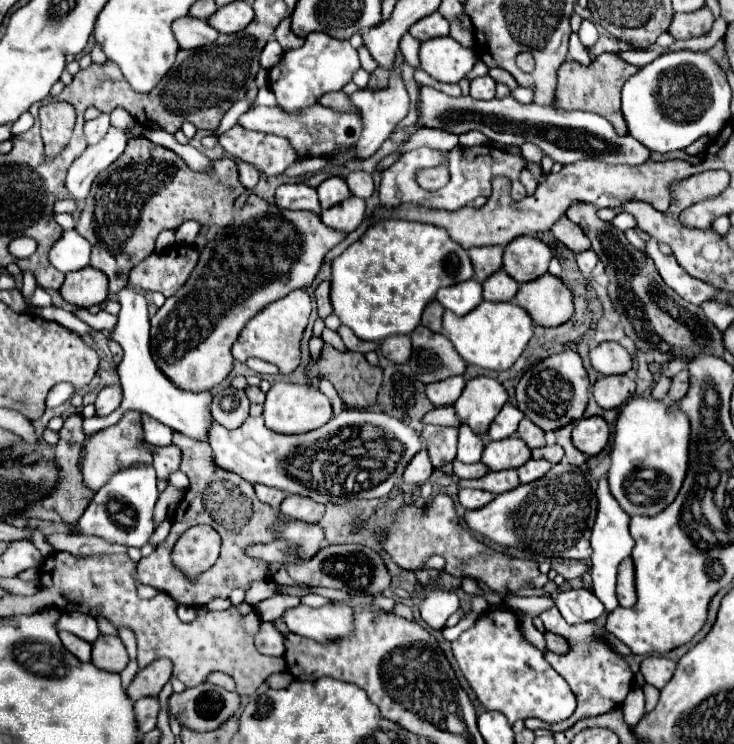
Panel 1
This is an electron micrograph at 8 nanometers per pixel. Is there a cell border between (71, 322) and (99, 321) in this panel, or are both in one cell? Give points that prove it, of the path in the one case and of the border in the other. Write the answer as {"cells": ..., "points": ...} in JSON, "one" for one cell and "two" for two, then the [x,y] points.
{"cells":"two","points":[[73,313],[74,316],[77,316],[80,320],[82,320],[82,322],[89,324],[93,329]]}

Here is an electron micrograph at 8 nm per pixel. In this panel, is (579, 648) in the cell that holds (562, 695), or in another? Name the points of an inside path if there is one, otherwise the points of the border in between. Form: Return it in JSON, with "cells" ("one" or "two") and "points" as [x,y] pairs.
{"cells":"two","points":[[558,723],[567,720],[577,710],[577,700],[568,682],[556,672],[555,668],[550,666],[546,659]]}

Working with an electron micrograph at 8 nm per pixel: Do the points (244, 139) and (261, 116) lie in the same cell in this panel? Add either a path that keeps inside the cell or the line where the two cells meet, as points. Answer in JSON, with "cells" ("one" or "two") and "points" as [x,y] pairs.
{"cells":"two","points":[[238,123],[248,130],[265,132],[266,134],[285,138],[296,151],[299,159]]}

